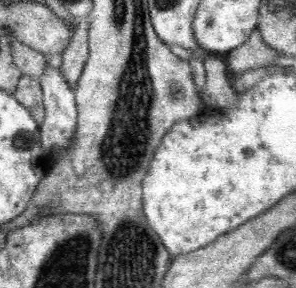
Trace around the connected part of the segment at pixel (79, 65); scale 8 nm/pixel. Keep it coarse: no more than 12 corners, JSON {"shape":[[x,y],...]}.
{"shape":[[90,17],[80,18],[60,74],[76,90],[88,61]]}

